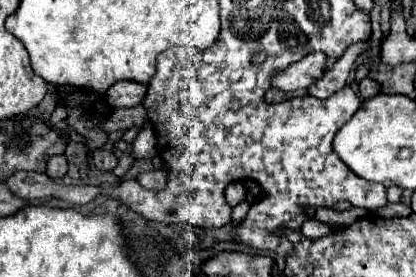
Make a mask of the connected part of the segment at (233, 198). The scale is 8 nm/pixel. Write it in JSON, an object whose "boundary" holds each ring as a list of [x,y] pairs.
{"boundary":[[[231,183],[227,187],[227,205],[235,207],[241,199],[245,199],[245,187],[243,187],[243,183]]]}

